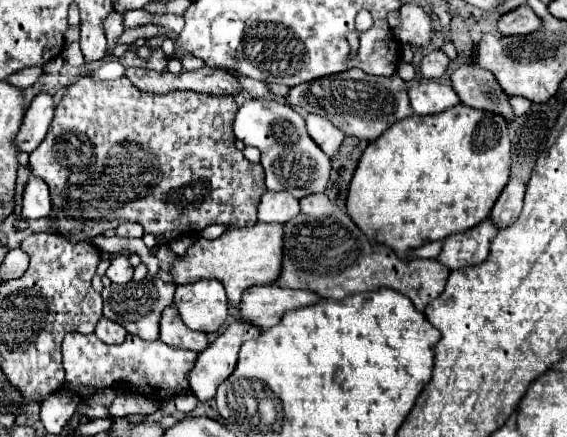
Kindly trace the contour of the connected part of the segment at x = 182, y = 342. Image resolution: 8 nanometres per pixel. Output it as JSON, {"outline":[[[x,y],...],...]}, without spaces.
{"outline":[[[172,303],[170,307],[166,307],[162,311],[162,321],[160,321],[160,339],[172,347],[178,349],[192,349],[192,351],[202,351],[208,347],[206,335],[202,331],[192,331],[188,329],[180,317],[178,317],[178,309]]]}

